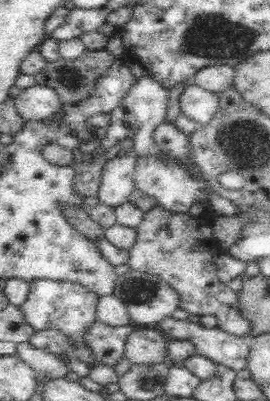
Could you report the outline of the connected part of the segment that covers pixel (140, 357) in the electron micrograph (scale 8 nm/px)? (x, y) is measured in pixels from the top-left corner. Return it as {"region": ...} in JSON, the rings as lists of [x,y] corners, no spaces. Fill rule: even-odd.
{"region":[[[141,326],[125,341],[124,355],[132,364],[164,362],[167,342],[167,336],[160,330]]]}

